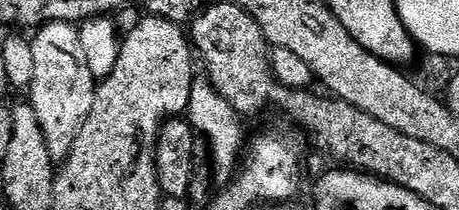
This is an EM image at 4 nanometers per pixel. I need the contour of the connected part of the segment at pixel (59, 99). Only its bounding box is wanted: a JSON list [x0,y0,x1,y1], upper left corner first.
[28,24,96,162]

